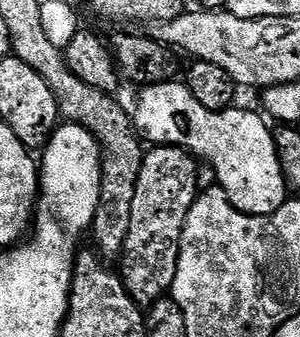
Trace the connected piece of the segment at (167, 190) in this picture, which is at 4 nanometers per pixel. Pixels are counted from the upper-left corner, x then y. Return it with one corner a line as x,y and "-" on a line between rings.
155,145
144,154
141,173
137,177
137,193
133,193
133,213
129,213
129,233
125,237
125,245
121,252
123,284
131,294
133,302
138,303
140,308
150,308
151,304
164,298
173,285
177,273
181,233
185,229
189,209
201,190
198,185
199,167
200,164
195,156
190,151
183,150
182,147

